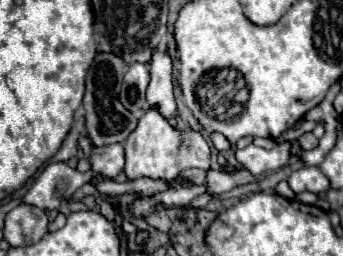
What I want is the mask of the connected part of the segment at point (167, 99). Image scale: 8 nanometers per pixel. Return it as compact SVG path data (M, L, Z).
M156 48L152 52L152 60L148 62L150 66L150 84L148 84L148 102L154 106L158 104L160 112L172 122L178 124L178 112L176 112L176 102L172 94L172 60L166 50Z

